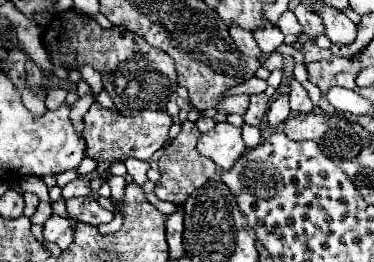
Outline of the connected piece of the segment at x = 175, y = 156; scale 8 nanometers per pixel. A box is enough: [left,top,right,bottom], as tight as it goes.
[155,121,217,205]

